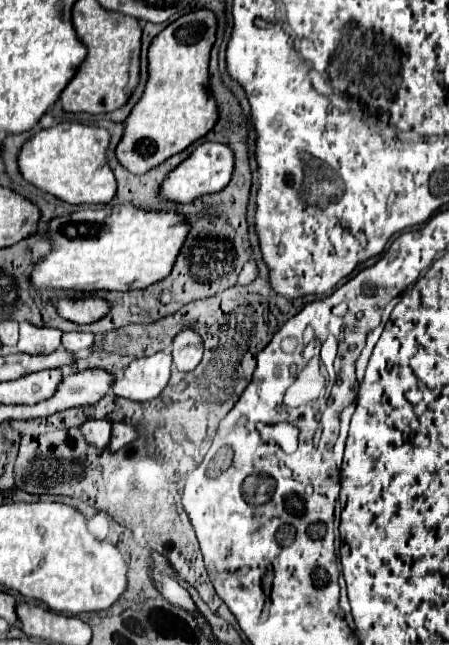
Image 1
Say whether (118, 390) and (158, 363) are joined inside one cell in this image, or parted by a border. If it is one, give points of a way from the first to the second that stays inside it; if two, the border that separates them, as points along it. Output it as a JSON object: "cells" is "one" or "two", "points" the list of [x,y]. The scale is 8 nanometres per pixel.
{"cells":"one","points":[[147,375]]}

